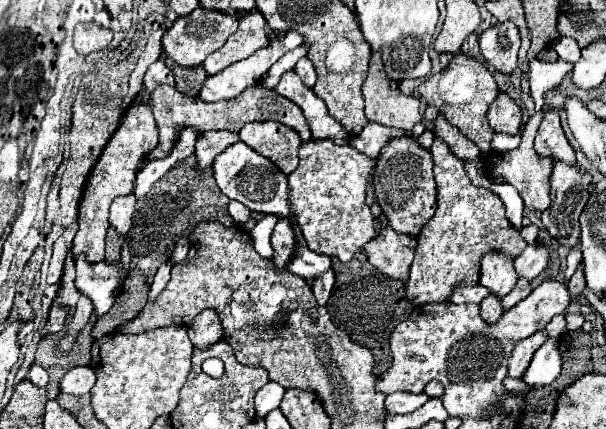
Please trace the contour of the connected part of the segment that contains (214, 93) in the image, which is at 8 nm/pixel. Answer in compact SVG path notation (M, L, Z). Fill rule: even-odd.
M287 32L283 38L275 38L269 42L267 48L253 52L249 58L235 62L221 70L215 76L209 76L201 88L203 102L219 102L231 100L241 94L251 84L257 84L261 76L289 50L297 48L303 38L297 32Z

